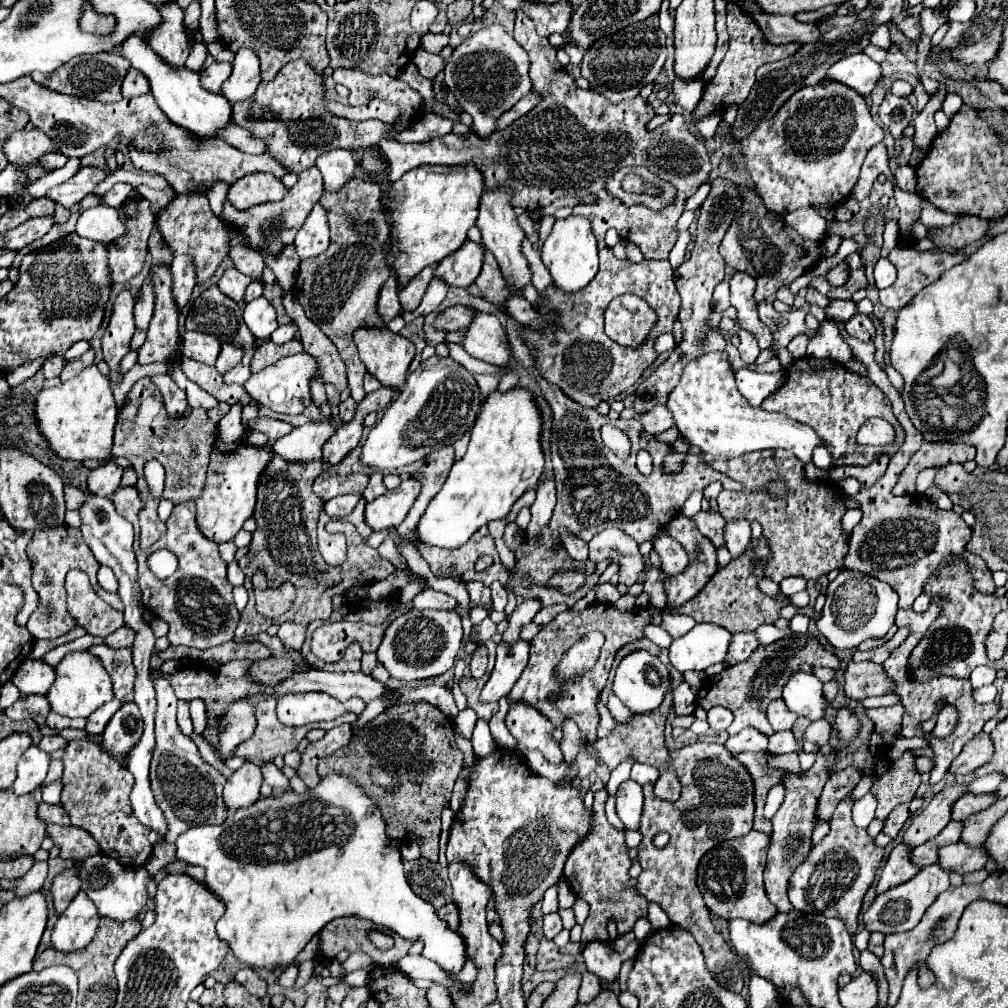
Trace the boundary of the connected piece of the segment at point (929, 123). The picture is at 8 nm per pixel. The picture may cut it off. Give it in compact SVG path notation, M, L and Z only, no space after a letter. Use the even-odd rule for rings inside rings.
M944 86L940 88L940 92L936 96L930 98L930 102L926 104L926 108L914 118L914 128L916 128L916 134L914 134L914 142L918 146L924 146L926 142L932 142L934 136L936 136L936 126L934 126L934 114L936 110L940 110L942 102L946 98L946 90Z

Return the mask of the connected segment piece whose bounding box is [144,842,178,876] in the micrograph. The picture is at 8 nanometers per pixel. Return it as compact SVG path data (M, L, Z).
M164 842L164 846L156 846L153 848L151 857L144 864L144 867L151 875L156 875L161 867L168 866L172 862L176 862L176 850L174 844Z

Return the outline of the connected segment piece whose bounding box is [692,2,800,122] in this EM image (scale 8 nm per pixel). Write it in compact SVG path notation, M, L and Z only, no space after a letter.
M730 2L728 4L728 32L730 32L730 48L724 56L724 60L720 62L718 66L718 74L714 78L712 84L706 86L704 94L702 94L702 100L698 102L696 110L692 112L692 118L694 122L716 112L716 110L722 110L730 104L742 104L756 80L756 70L768 62L774 62L774 60L780 60L780 58L788 58L792 56L800 44L784 44L784 46L776 46L776 44L764 44L762 42L762 30L756 26L756 22L742 14L742 10L738 8L738 4Z

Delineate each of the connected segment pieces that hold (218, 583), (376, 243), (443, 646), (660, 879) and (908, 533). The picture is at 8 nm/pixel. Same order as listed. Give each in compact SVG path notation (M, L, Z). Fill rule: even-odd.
M137 488L116 490L116 494L112 496L112 502L118 513L135 529L133 548L138 560L138 582L142 588L142 604L144 608L152 608L150 612L154 612L156 616L164 618L170 624L170 632L168 632L170 644L206 650L206 648L230 642L234 638L234 630L240 620L240 614L232 600L232 584L226 580L226 562L218 554L218 544L204 538L196 526L194 502L182 502L174 506L172 514L166 520L166 526L168 526L166 534L158 542L154 542L154 546L150 546L150 552L140 550L138 516L143 504ZM158 548L172 550L178 556L178 570L164 580L158 580L146 566L148 554L156 552Z
M352 180L344 190L338 192L324 192L320 198L320 204L324 206L328 214L328 226L330 226L330 246L324 254L300 262L298 280L294 286L294 294L298 302L302 304L306 316L322 328L322 332L332 340L332 344L338 348L344 364L348 382L352 388L354 402L362 402L366 392L362 388L362 378L366 374L366 366L358 358L356 344L352 340L352 334L356 328L382 328L386 326L380 316L376 314L376 300L380 286L390 276L390 270L384 262L384 250L382 244L388 238L388 224L384 222L382 212L378 210L378 198L380 188L372 182ZM374 218L378 236L362 236L352 230L352 222L364 222Z
M410 610L398 616L386 630L376 656L392 678L412 682L440 676L454 666L462 644L462 622L454 610Z
M696 742L670 752L670 756L682 782L682 794L676 802L666 802L654 796L654 786L644 786L644 812L638 826L638 832L642 834L642 842L638 844L642 874L638 876L634 890L648 902L656 902L668 914L672 924L678 924L696 938L708 972L716 976L720 986L740 992L746 982L744 968L742 964L736 964L736 952L726 944L722 934L716 932L710 920L710 910L704 906L696 886L696 868L710 848L752 830L754 784L748 770L722 744ZM660 832L670 834L670 842L664 848L652 844L652 838Z
M834 318L834 322L840 326L840 334L849 345L854 356L865 364L868 378L872 380L884 395L892 402L894 416L906 430L906 440L898 448L898 452L890 458L888 470L884 476L880 476L870 488L860 490L856 496L844 496L846 508L860 508L862 520L852 530L848 540L848 554L844 556L844 568L846 570L858 570L862 574L874 576L878 580L888 582L900 596L900 608L912 608L914 600L924 592L924 586L932 574L938 572L944 560L950 560L952 556L964 556L970 574L974 578L974 586L978 592L994 594L996 586L992 580L992 572L986 568L984 560L970 554L964 546L970 540L970 528L956 512L940 510L934 502L930 502L924 494L912 494L912 496L892 496L892 488L898 481L902 470L907 466L910 456L920 448L922 436L912 426L912 422L906 418L904 402L900 394L888 380L887 374L875 361L875 346L872 342L864 343L854 337L850 337L844 330L844 322L840 318Z

